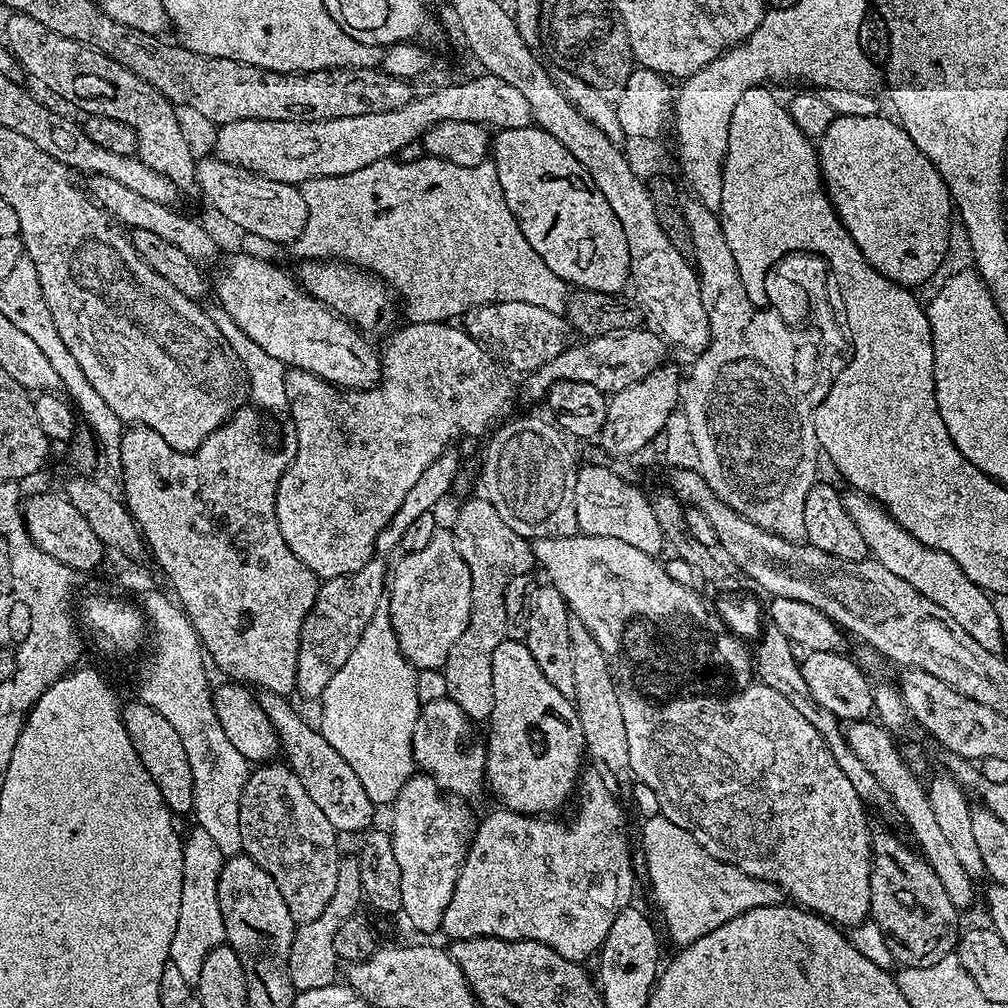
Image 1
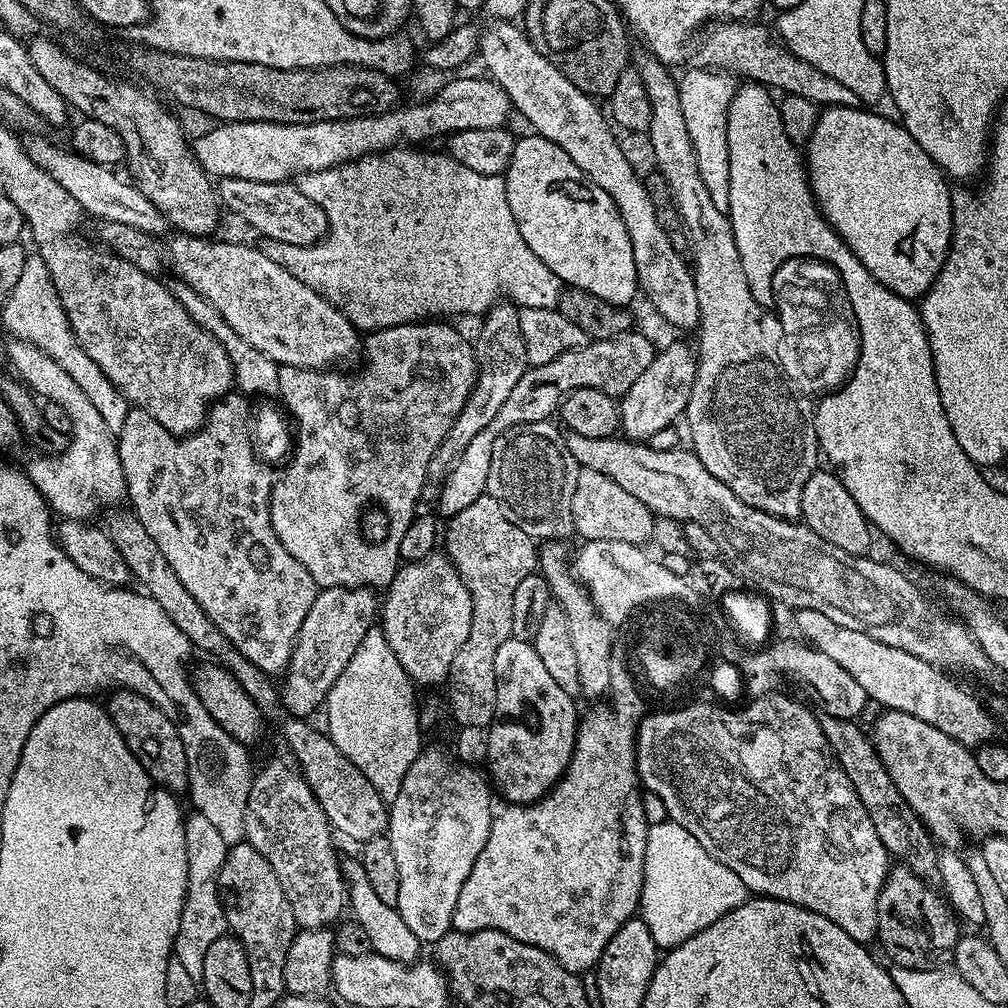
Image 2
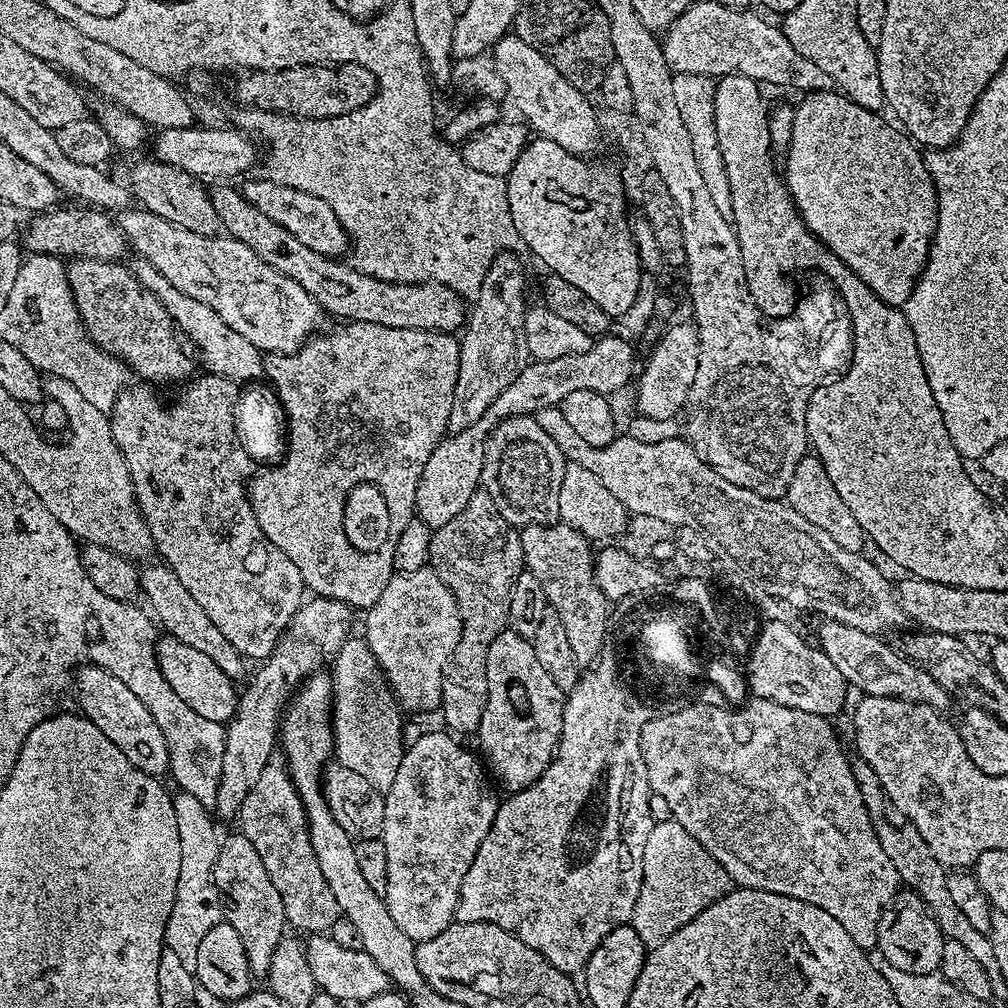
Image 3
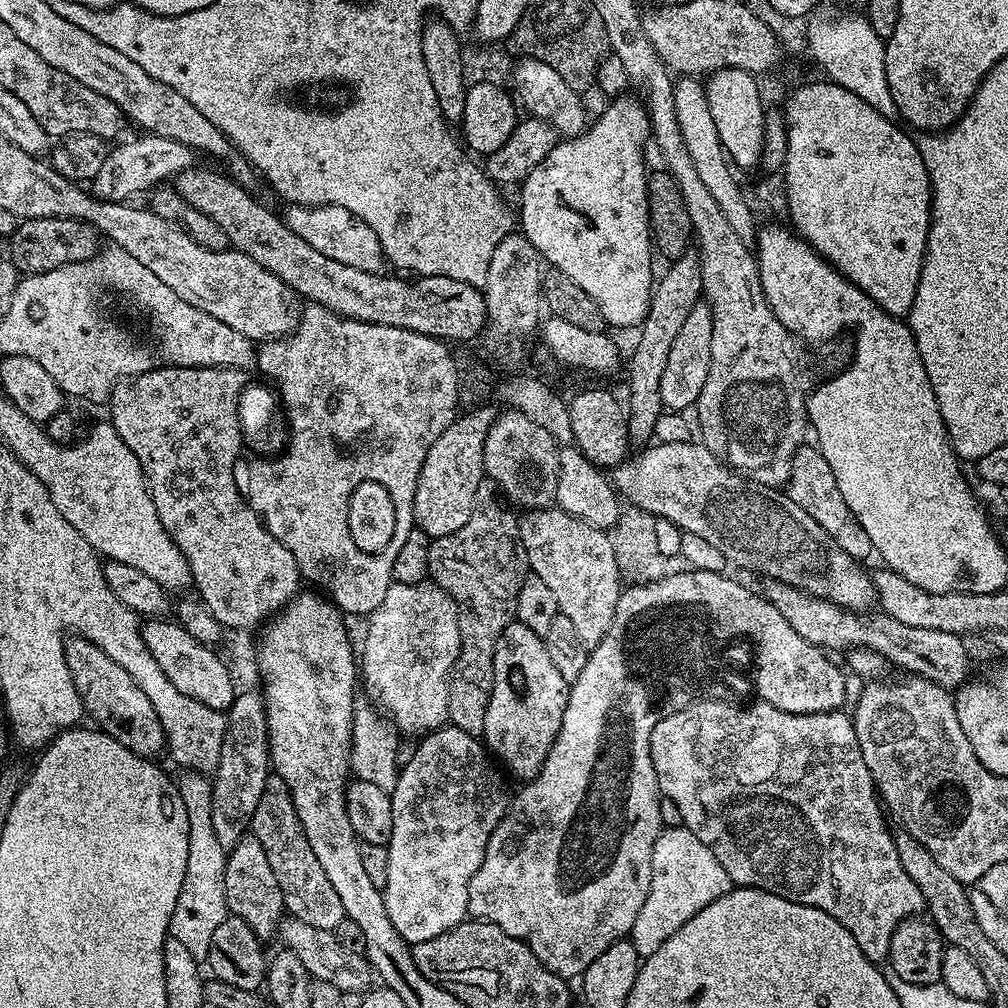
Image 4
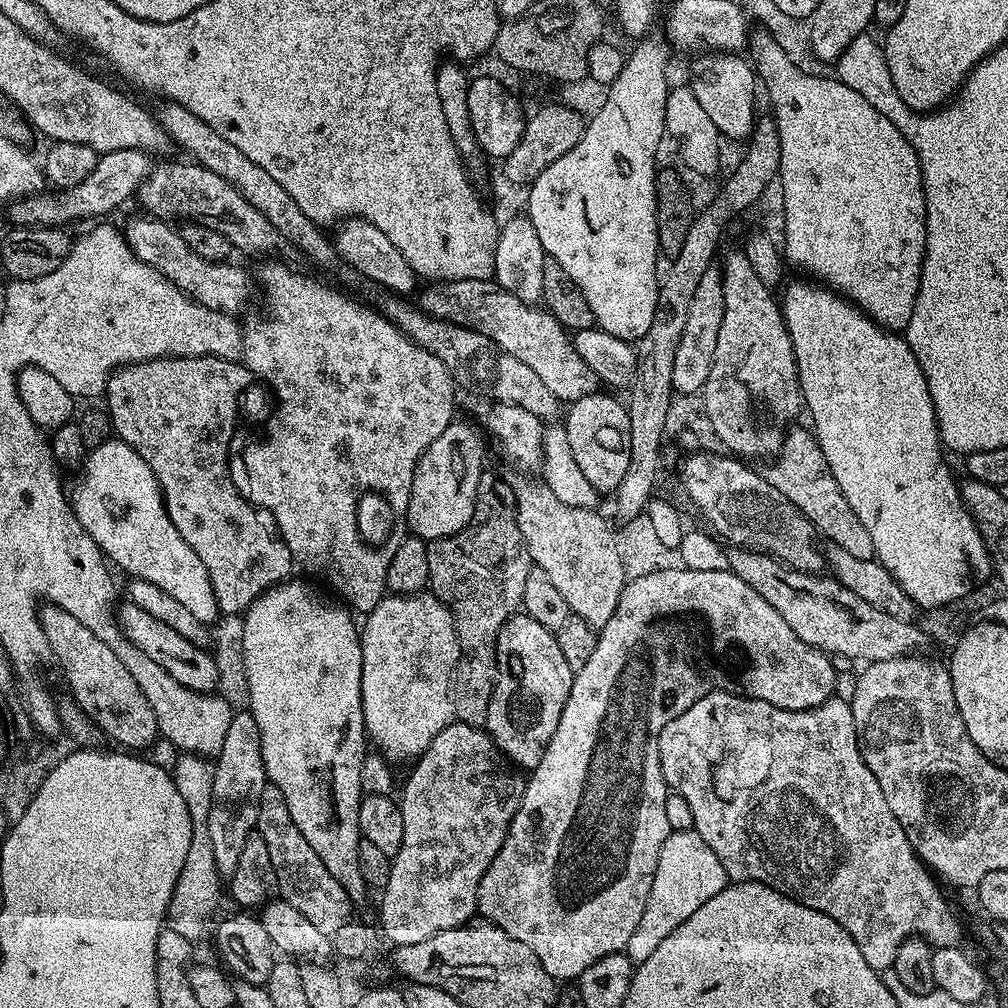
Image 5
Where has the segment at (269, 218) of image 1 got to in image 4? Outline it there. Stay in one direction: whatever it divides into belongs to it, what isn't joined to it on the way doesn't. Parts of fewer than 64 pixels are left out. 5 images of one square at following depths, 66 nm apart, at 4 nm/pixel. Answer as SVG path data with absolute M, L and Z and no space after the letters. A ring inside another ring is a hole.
M288 204L282 212L282 219L298 238L310 242L314 250L326 254L326 258L334 258L334 262L342 262L342 266L354 266L357 270L383 273L386 268L382 242L374 230L364 220L359 220L346 206L320 204L316 208L307 208L304 204Z

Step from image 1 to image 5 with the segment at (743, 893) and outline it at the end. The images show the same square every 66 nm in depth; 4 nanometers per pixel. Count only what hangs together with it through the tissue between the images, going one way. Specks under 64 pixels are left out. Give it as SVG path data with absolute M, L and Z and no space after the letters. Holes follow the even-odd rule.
M694 830L687 832L673 831L662 846L662 854L658 858L658 870L654 874L654 882L650 886L650 898L646 898L646 910L642 910L642 919L638 921L638 927L634 934L630 934L626 954L632 959L633 965L646 962L654 950L658 950L658 942L666 938L702 902L710 902L714 894L718 894L727 888L730 881L722 862L718 862L718 854L702 842L702 838Z

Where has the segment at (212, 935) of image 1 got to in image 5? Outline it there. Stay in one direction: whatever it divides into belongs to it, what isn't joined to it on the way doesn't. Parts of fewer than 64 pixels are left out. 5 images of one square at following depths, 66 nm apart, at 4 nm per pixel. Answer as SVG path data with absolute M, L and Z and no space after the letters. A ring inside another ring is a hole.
M180 754L177 757L174 779L178 786L178 794L182 794L182 802L186 802L186 810L190 814L192 837L190 850L186 850L186 862L182 862L182 874L178 874L178 882L170 898L166 924L174 930L174 934L182 934L182 938L199 942L207 932L209 935L210 925L213 923L212 915L220 904L220 883L222 883L218 866L214 866L214 845L210 843L208 825L210 806L214 798L214 764L211 759L203 756Z

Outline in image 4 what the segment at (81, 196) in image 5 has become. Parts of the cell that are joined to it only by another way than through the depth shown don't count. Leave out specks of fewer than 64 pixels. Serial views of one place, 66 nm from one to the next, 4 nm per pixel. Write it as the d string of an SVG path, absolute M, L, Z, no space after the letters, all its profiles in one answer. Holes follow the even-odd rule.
M140 134L137 140L127 140L117 143L109 151L106 162L102 162L102 170L98 170L95 180L91 181L91 191L99 200L131 201L131 196L144 191L147 193L171 181L179 172L193 167L198 160L197 153L190 146L174 142L174 138Z

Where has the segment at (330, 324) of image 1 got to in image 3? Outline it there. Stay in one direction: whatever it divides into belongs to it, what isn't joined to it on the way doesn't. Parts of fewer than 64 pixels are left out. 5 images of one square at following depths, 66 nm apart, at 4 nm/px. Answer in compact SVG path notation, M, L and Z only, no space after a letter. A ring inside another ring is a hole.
M141 208L124 209L117 213L116 221L129 247L141 259L150 262L182 294L210 306L230 330L238 330L260 353L297 352L319 329L316 327L322 309L318 302L294 278L286 278L286 274L278 274L274 266L262 262L246 242L238 242L227 234L202 238L202 234L175 226Z

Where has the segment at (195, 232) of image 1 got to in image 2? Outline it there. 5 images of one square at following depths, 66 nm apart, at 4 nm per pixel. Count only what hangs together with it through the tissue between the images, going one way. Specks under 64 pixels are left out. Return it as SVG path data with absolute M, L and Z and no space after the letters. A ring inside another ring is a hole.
M33 135L33 140L27 141L30 158L38 166L42 166L42 170L46 170L54 178L54 182L58 182L58 186L62 186L62 190L66 190L66 194L74 198L74 202L78 202L81 213L88 215L89 212L90 215L97 216L100 222L107 224L122 222L122 226L134 226L134 230L142 230L151 236L160 236L162 232L169 231L170 225L162 210L158 210L158 206L154 206L154 202L150 202L150 198L146 198L146 194L142 194L142 190L138 190L131 179L123 180L116 173L119 171L113 170L109 165L77 156L72 150L66 152L40 135Z

